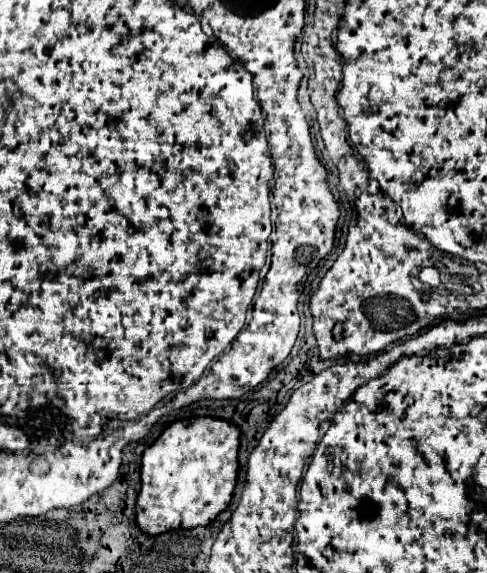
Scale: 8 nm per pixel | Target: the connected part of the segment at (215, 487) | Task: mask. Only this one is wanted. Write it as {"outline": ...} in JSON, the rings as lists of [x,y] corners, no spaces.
{"outline":[[[188,418],[188,420],[178,420],[174,424],[170,424],[160,436],[158,440],[148,446],[142,454],[142,464],[140,464],[140,492],[138,492],[138,498],[136,498],[136,524],[138,528],[148,534],[148,536],[160,536],[168,530],[178,530],[178,526],[182,528],[196,528],[196,526],[206,526],[208,522],[212,522],[222,510],[228,508],[230,500],[232,500],[232,492],[234,492],[234,486],[236,486],[236,472],[238,472],[238,446],[240,446],[240,430],[226,422],[226,420],[220,420],[220,418]]]}

